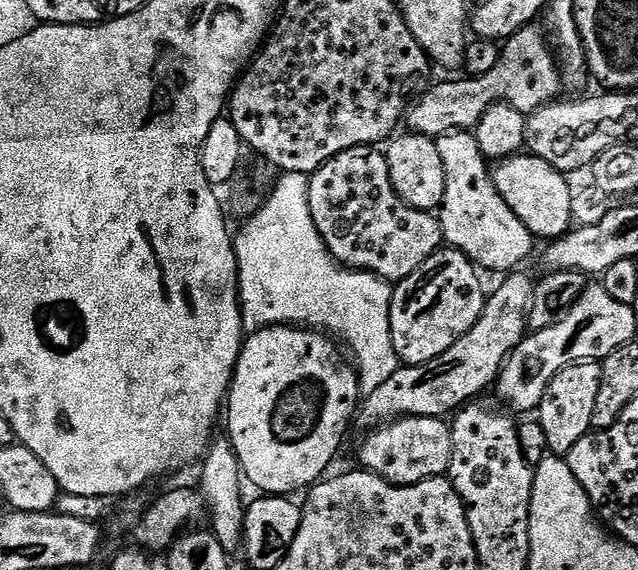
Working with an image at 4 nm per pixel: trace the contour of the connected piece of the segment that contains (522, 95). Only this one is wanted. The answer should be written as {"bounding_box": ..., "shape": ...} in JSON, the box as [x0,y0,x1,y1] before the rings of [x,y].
{"bounding_box":[408,27,563,138],"shape":[[[537,27],[521,28],[504,41],[495,70],[487,70],[482,76],[453,80],[450,84],[437,84],[430,92],[423,93],[421,101],[409,112],[408,131],[436,138],[447,130],[476,129],[483,114],[496,104],[509,104],[515,110],[530,114],[556,101],[563,89],[561,65],[546,29]]]}

